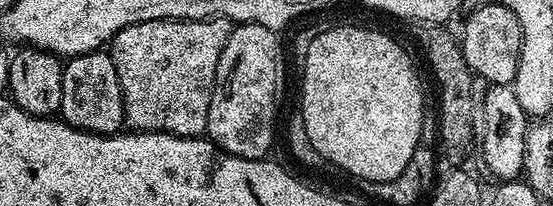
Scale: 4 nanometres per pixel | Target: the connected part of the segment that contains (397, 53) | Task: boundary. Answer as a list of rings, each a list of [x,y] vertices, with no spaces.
[[[341,24],[310,42],[299,111],[311,145],[325,162],[358,176],[361,182],[399,178],[419,145],[426,107],[425,88],[412,58],[387,33]]]

